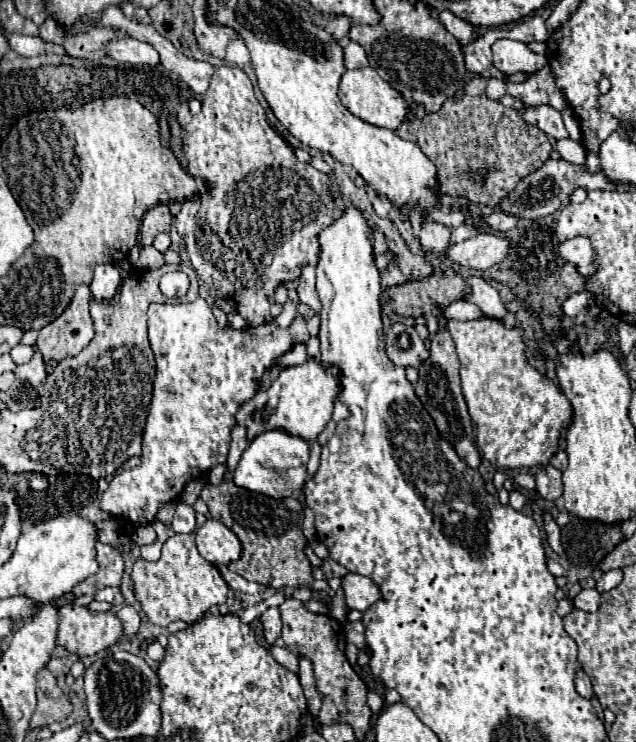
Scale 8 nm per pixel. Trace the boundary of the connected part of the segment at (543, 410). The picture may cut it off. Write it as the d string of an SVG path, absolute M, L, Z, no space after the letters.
M495 318L467 322L449 320L447 330L457 346L457 356L461 362L461 388L469 406L471 420L475 422L475 444L481 456L489 460L495 468L515 470L547 466L549 458L559 450L561 428L567 428L571 424L571 404L551 378L529 366L525 356L525 344L521 340L523 332L519 328L509 330Z

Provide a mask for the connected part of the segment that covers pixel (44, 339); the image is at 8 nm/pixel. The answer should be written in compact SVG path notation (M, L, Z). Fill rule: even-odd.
M81 284L67 310L51 324L41 328L35 348L43 354L43 360L57 360L79 354L93 340L93 320L89 316L89 286Z

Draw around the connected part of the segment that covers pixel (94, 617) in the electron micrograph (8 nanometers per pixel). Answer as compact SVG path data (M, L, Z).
M67 604L59 608L57 644L77 654L79 658L97 654L123 636L123 624L115 612L93 612Z

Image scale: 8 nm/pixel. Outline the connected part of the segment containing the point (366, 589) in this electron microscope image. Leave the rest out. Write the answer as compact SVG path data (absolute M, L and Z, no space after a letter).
M347 574L343 578L343 590L347 608L355 608L359 612L365 612L369 606L373 606L377 600L381 600L379 586L361 574Z

